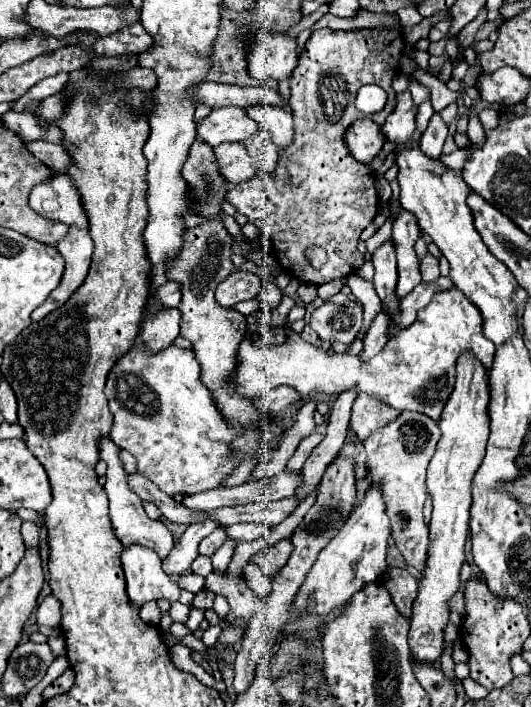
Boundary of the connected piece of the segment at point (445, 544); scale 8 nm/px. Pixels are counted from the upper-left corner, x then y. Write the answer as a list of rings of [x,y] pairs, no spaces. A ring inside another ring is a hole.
[[[464,351],[456,361],[456,385],[444,405],[440,431],[442,437],[436,453],[426,469],[428,493],[434,501],[430,519],[430,549],[424,577],[420,581],[418,597],[414,601],[408,645],[420,663],[432,663],[442,655],[444,627],[448,623],[448,599],[460,587],[460,567],[464,563],[464,547],[468,539],[468,521],[472,505],[472,477],[480,467],[488,441],[488,371],[484,365]]]

